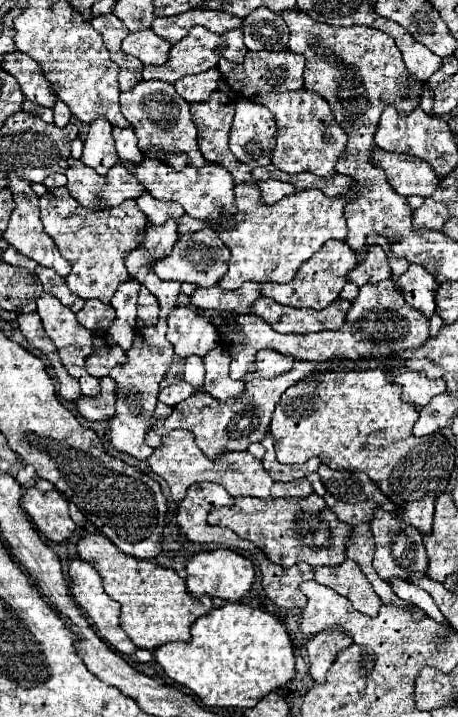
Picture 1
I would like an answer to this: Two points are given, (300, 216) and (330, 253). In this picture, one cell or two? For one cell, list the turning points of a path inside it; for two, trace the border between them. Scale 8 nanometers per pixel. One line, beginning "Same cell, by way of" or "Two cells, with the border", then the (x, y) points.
Two cells, with the border (296, 274), (301, 269), (302, 263), (309, 261), (310, 257), (317, 253), (322, 248), (322, 245), (326, 244), (326, 241), (345, 241)

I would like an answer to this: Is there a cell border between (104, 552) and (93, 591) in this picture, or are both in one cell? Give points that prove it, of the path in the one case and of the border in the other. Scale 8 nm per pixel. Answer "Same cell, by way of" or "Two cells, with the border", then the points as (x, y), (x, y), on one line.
Two cells, with the border (78, 557), (82, 561), (92, 564), (92, 567), (101, 577), (104, 591), (121, 606), (120, 625), (134, 642), (135, 648)

